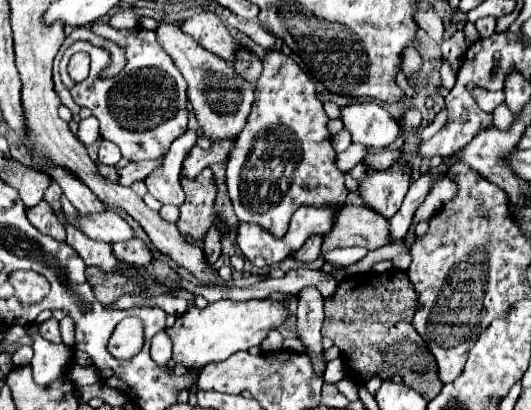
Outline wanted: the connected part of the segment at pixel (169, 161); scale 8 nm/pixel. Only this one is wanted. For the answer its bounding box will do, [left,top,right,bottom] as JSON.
[146,131,196,205]

